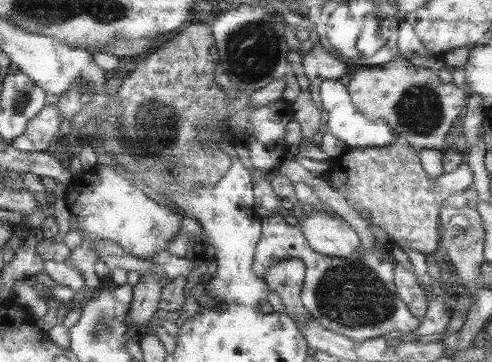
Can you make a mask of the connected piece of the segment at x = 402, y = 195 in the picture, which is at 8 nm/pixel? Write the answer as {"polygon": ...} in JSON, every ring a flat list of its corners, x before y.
{"polygon":[[398,139,387,146,349,148,341,159,335,160,331,170,325,174,323,180,327,181,343,199,347,199,357,212,360,209,365,210,371,217,371,222,386,232,389,237,389,245,398,246,404,252,409,248,413,252,430,254,438,249,438,212,441,206,449,195,463,192,472,186,472,173,471,169,462,163,455,170,447,173,442,172,441,176,437,176,435,180,430,180,420,165,416,150]]}

